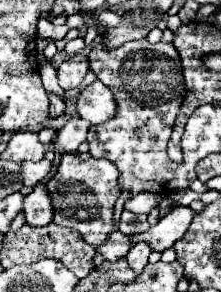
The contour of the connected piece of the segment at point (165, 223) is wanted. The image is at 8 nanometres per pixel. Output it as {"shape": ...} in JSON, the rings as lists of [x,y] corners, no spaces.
{"shape":[[[173,207],[165,217],[159,219],[157,225],[153,225],[149,231],[145,231],[141,235],[130,236],[130,240],[133,243],[147,241],[151,245],[151,249],[165,251],[165,249],[173,247],[173,243],[185,235],[187,227],[191,225],[193,215],[195,213],[191,207]]]}

